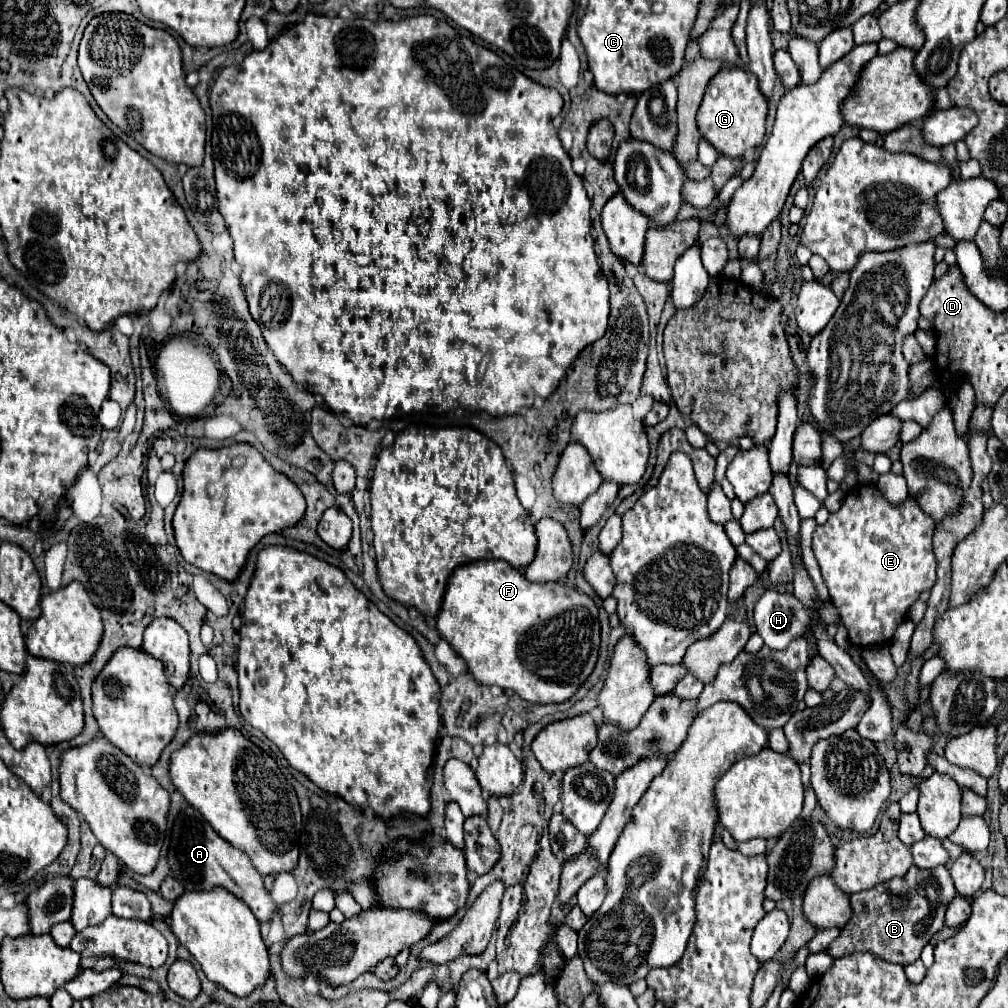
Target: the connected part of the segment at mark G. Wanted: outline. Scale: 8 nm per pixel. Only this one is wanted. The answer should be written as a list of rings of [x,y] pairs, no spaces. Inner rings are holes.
[[[723,66],[709,82],[707,92],[703,96],[697,124],[701,136],[711,140],[717,152],[739,158],[751,154],[765,136],[765,118],[767,118],[767,100],[763,100],[763,92],[759,92],[759,82],[745,68]]]

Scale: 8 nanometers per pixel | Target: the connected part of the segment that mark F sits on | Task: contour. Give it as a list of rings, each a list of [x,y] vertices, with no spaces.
[[[479,560],[479,562],[471,562],[467,566],[459,566],[453,576],[449,578],[449,586],[443,598],[443,608],[437,614],[437,630],[441,632],[441,636],[457,650],[457,654],[467,662],[469,672],[475,676],[475,680],[479,680],[479,684],[491,686],[497,684],[507,692],[519,694],[521,698],[525,698],[527,702],[533,704],[553,704],[553,702],[567,702],[589,678],[589,674],[593,672],[597,658],[599,658],[599,642],[601,642],[601,624],[599,624],[599,608],[595,604],[593,598],[589,598],[587,594],[579,592],[577,588],[569,588],[563,582],[545,582],[545,584],[537,584],[537,582],[529,582],[525,578],[525,574],[521,574],[517,568],[513,568],[511,564],[507,564],[505,560]]]

